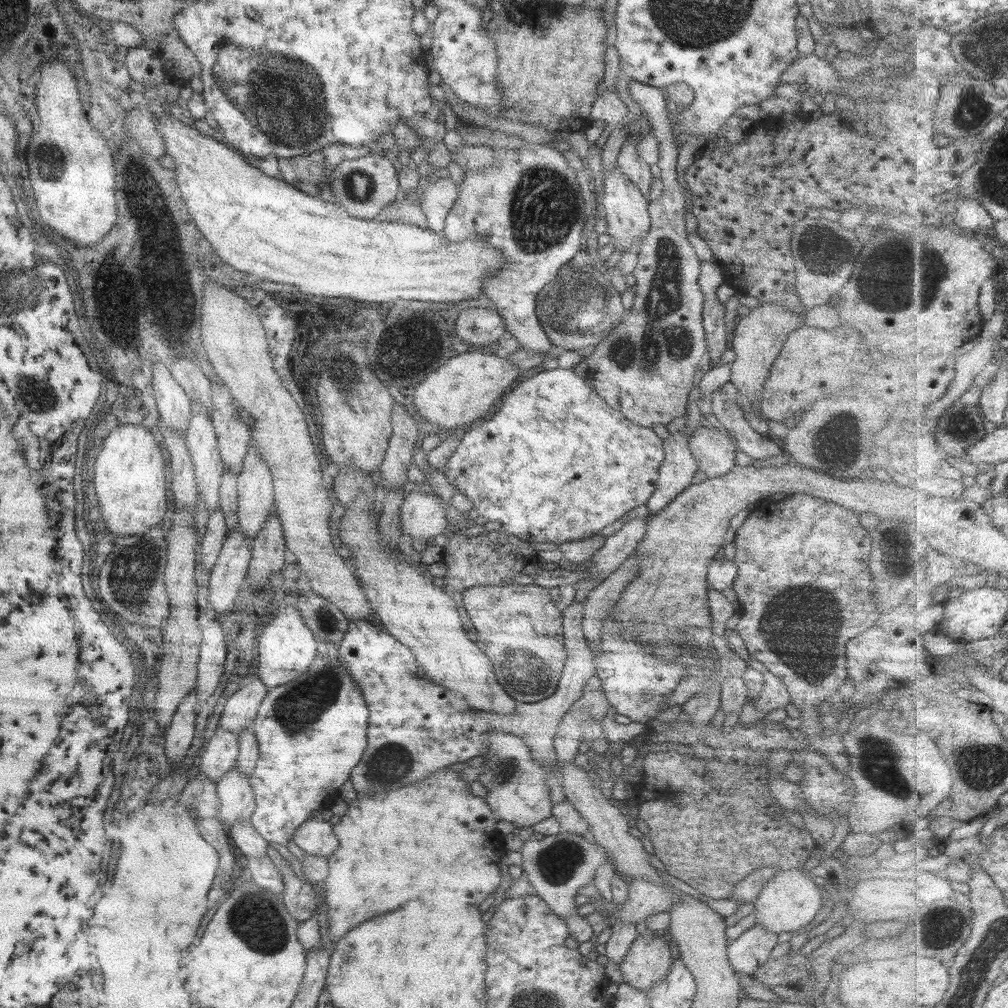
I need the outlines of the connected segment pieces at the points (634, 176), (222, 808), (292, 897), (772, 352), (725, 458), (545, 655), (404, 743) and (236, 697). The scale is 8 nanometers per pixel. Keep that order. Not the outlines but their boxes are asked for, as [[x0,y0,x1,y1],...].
[[616,136,652,197],[214,766,254,829],[266,847,318,923],[728,303,803,400],[687,426,735,478],[461,585,566,703],[336,619,488,796],[219,677,266,735]]

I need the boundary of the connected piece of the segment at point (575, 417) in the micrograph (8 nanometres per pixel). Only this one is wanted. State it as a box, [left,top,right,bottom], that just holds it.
[439,368,664,544]

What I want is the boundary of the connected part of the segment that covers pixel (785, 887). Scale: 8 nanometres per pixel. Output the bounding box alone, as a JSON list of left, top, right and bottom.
[753,868,821,935]

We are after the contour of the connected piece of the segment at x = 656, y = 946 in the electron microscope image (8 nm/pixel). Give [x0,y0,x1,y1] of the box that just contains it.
[618,930,671,993]

